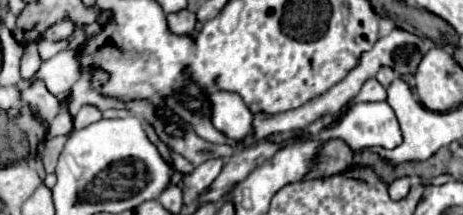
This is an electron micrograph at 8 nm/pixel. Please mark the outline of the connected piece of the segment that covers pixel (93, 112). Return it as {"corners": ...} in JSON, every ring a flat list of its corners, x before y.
{"corners":[[84,105,84,107,78,111,78,115,74,117,74,129,86,127,86,125,98,121,98,119,102,119,102,113,98,111,98,107,94,107,94,105]]}

